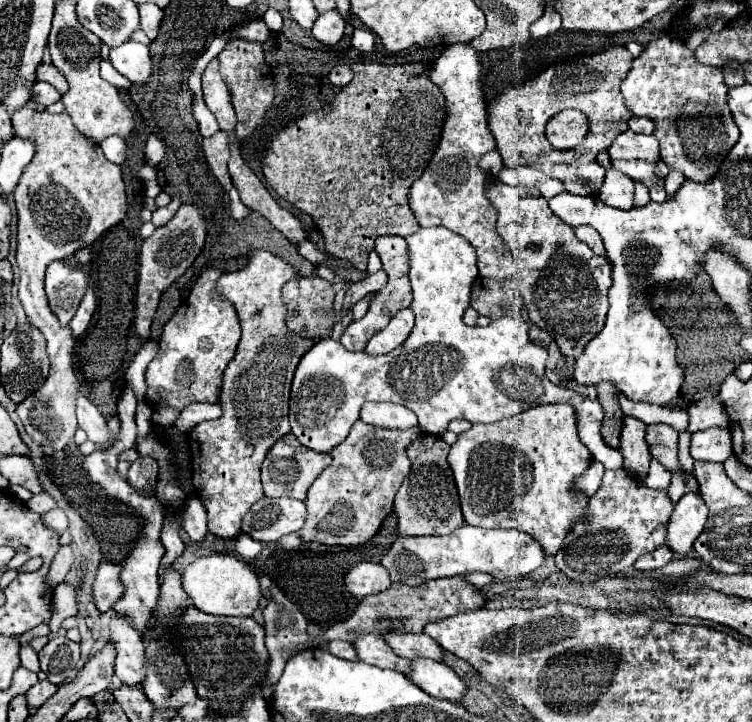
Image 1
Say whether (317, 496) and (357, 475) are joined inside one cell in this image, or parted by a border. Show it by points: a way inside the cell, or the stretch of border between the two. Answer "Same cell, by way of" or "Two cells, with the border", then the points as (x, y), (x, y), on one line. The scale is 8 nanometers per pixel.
Same cell, by way of (353, 484), (361, 480)

